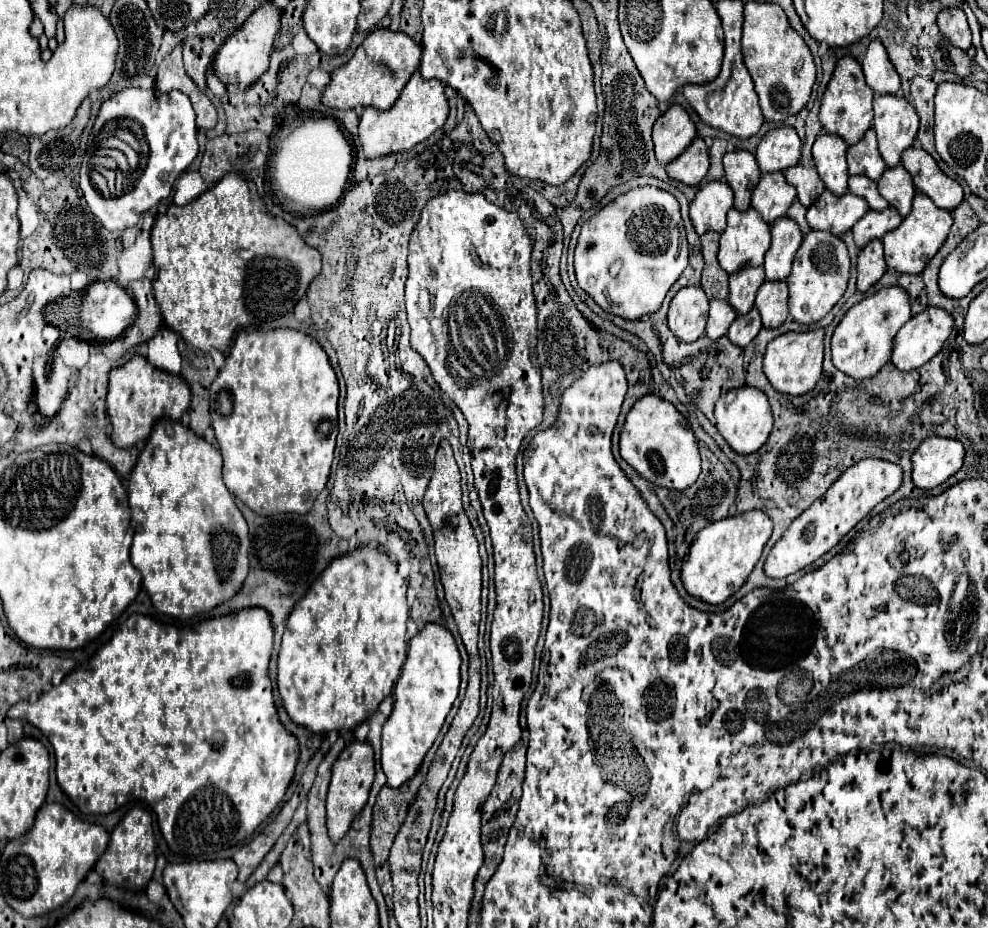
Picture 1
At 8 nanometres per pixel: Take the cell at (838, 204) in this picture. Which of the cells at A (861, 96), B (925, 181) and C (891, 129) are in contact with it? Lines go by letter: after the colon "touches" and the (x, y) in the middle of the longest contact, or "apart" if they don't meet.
A: apart
B: apart
C: apart

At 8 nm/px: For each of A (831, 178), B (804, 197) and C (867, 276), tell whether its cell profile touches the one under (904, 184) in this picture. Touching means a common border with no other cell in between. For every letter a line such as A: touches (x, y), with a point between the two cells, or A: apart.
A: apart
B: apart
C: apart

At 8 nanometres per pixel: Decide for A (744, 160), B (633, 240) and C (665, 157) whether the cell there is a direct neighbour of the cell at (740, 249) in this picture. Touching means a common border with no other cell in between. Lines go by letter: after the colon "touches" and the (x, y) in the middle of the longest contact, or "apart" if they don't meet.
A: touches (741, 210)
B: apart
C: apart

